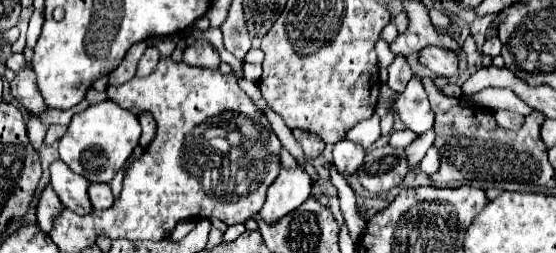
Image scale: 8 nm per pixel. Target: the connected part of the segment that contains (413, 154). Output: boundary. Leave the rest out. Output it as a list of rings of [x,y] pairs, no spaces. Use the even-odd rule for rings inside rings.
[[[426,131],[424,135],[418,135],[408,147],[404,147],[404,153],[408,157],[408,171],[412,171],[426,155],[426,151],[432,147],[434,143],[434,131]]]

